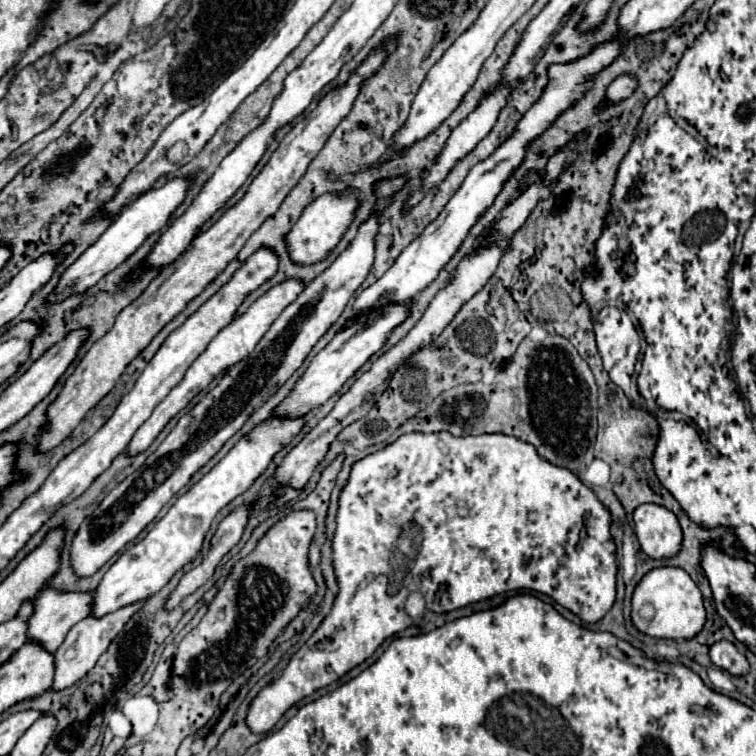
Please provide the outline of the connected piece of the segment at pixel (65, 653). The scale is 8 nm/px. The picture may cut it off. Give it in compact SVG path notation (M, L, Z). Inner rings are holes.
M143 602L129 604L117 612L111 612L109 616L103 616L101 620L93 620L93 616L87 616L85 620L75 624L69 630L69 634L65 636L63 644L55 652L55 678L53 678L51 688L53 690L65 690L65 688L73 686L77 680L81 680L95 666L101 652L105 652L105 648L111 644L113 636L117 636L117 632L121 632L121 628L129 620L129 616L133 616L133 612L137 612L137 608L141 608L141 604Z

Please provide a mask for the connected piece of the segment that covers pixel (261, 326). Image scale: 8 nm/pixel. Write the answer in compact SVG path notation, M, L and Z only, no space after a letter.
M285 280L285 284L277 284L273 286L269 292L265 292L265 296L261 296L259 300L253 302L253 306L249 306L249 310L237 318L233 318L211 342L209 346L205 348L205 352L189 366L185 378L165 396L165 400L153 410L153 414L149 416L149 420L135 432L135 436L131 438L131 442L127 444L125 448L125 454L127 456L137 456L141 452L145 452L151 442L159 436L159 432L165 428L165 424L179 412L183 410L189 400L203 388L207 388L207 384L219 374L219 372L225 372L229 366L241 362L245 356L249 356L249 352L253 352L253 348L257 346L257 342L263 338L263 334L269 330L269 326L273 324L273 320L277 320L277 316L301 294L303 286L299 280Z

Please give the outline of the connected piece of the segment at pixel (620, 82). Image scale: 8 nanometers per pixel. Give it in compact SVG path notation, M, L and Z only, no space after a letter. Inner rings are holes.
M619 76L611 86L609 86L609 102L619 102L627 96L633 94L633 90L637 88L637 82L633 76Z

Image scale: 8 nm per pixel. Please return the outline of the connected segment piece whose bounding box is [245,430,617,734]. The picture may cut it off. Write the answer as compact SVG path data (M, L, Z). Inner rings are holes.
M447 430L431 432L431 434L423 434L423 432L403 434L395 442L385 446L383 450L367 454L363 460L357 460L351 466L351 474L347 478L347 484L343 486L343 490L339 494L339 510L337 510L335 522L337 522L337 528L335 528L335 534L333 534L333 540L331 540L331 550L333 550L331 564L333 564L333 570L335 570L335 578L339 582L339 592L335 596L333 608L325 616L321 626L311 634L311 638L291 656L289 664L281 670L281 674L277 678L273 678L271 684L263 686L261 692L251 700L245 724L253 734L269 732L277 724L277 720L293 704L297 704L301 698L309 696L311 692L315 692L315 690L319 690L323 686L329 686L331 682L337 682L351 668L355 668L357 664L367 660L383 644L383 640L387 640L389 636L393 636L397 632L403 632L409 626L413 626L415 622L405 612L405 600L407 600L407 596L411 592L421 592L425 596L427 608L433 608L433 604L443 598L443 610L441 612L451 612L451 610L465 608L465 606L475 604L475 602L483 602L483 600L487 600L487 598L491 598L495 594L525 588L525 590L535 590L535 592L551 596L555 602L559 602L561 606L571 610L583 622L591 622L591 624L599 622L611 610L611 606L615 602L615 576L617 576L615 550L617 550L617 546L615 546L615 540L611 538L611 532L609 532L609 528L611 528L609 510L597 500L593 490L587 488L571 470L553 466L551 462L543 460L537 454L533 444L523 442L523 440L515 438L515 436L507 436L507 434L453 436ZM449 508L453 508L455 514L451 514Z

